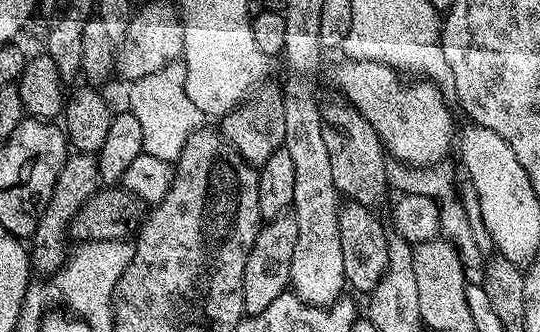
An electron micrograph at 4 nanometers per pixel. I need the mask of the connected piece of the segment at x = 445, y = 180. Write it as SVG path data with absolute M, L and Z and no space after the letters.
M400 163L389 164L388 179L400 191L411 191L426 195L440 208L440 233L460 252L460 262L464 264L464 275L468 285L479 285L484 280L485 258L478 247L477 230L467 221L466 211L457 197L457 182L452 182L452 173L447 169L447 164L441 163L431 167L405 167Z

